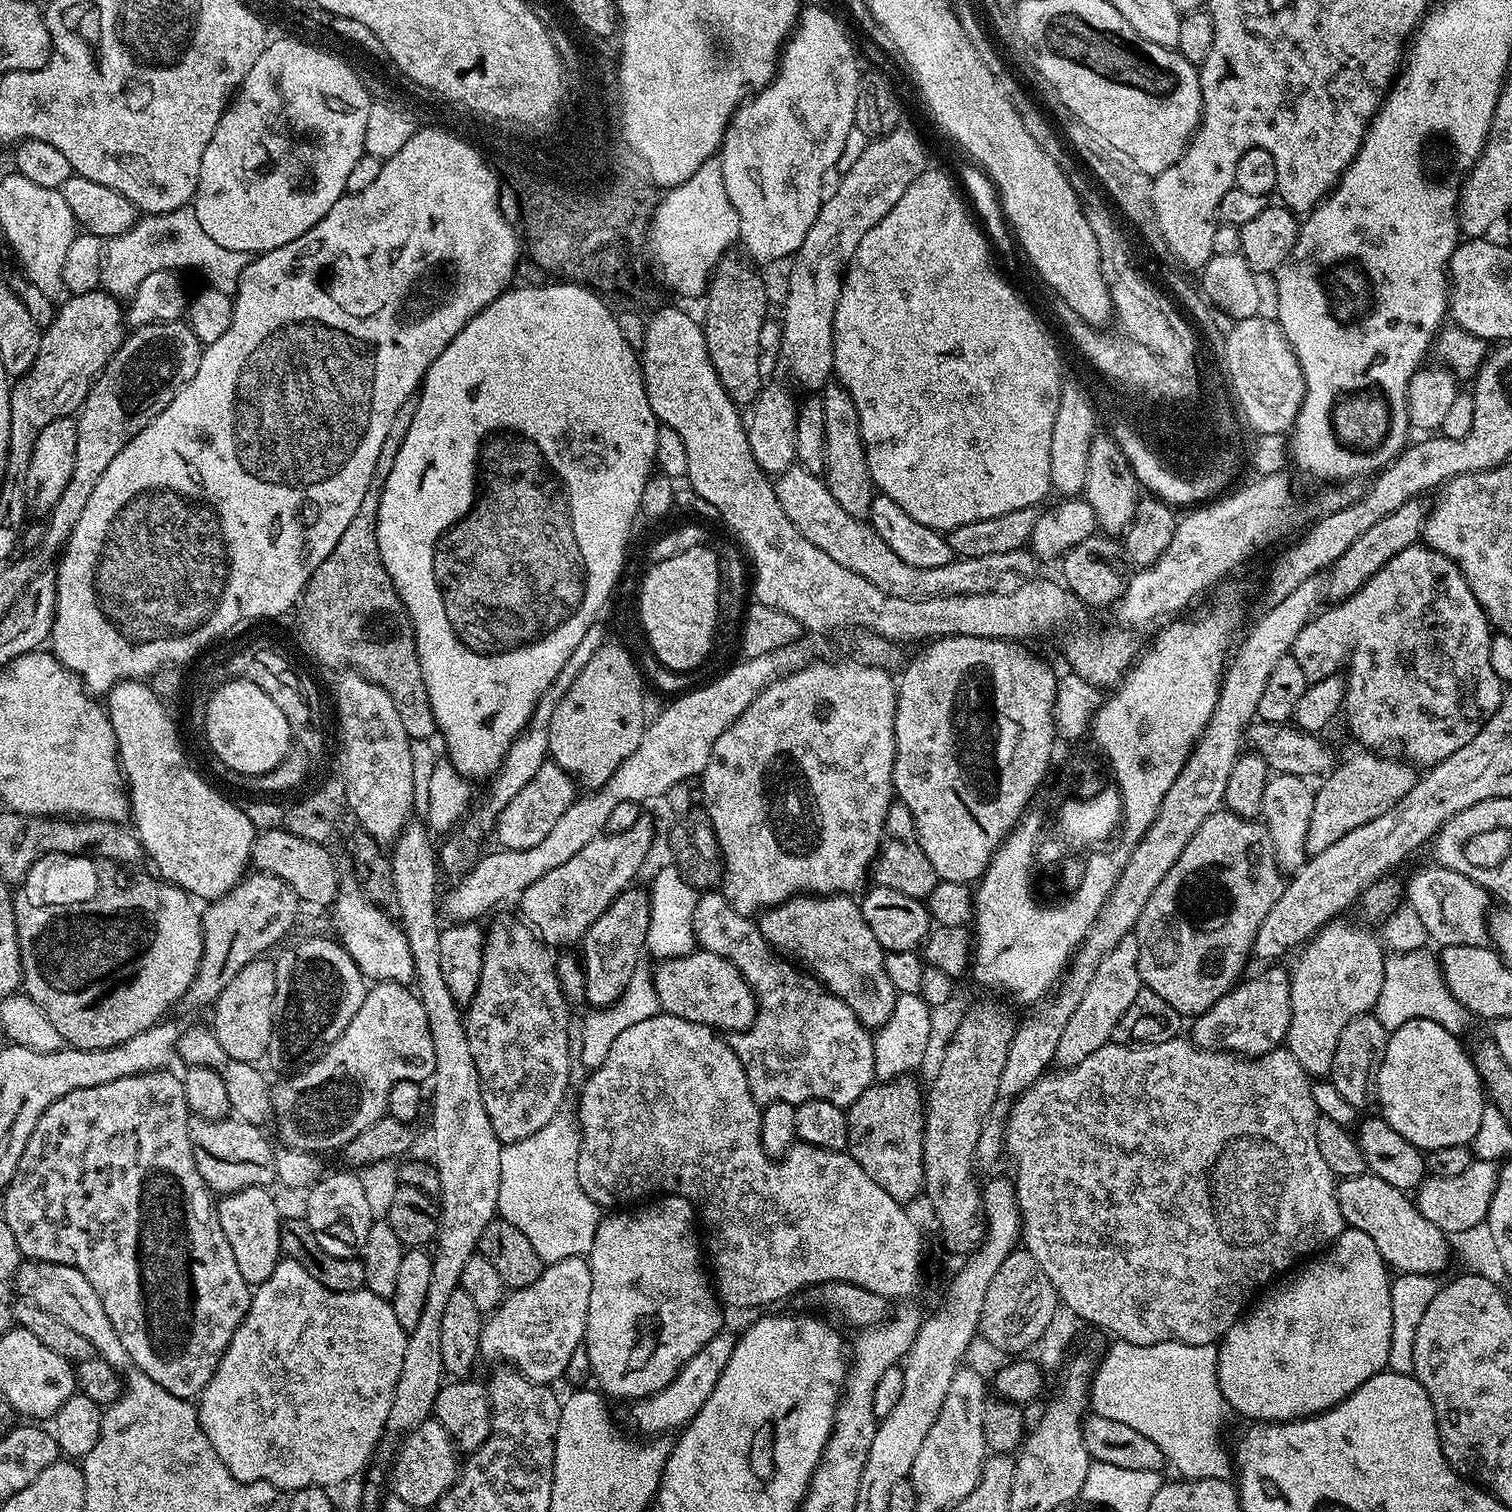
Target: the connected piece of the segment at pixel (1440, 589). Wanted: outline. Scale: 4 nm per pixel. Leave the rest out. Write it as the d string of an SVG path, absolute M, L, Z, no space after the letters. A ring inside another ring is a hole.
M1414 543L1406 550L1394 554L1394 558L1390 558L1390 562L1386 562L1386 566L1382 566L1382 570L1378 570L1378 574L1372 576L1371 582L1364 584L1354 595L1328 607L1332 608L1325 607L1317 611L1303 627L1290 654L1298 662L1298 666L1301 666L1302 674L1306 675L1310 684L1337 673L1348 660L1342 716L1348 719L1348 728L1360 746L1368 750L1383 750L1385 753L1395 754L1407 763L1427 770L1433 764L1450 758L1454 750L1462 750L1462 746L1466 746L1466 742L1470 742L1470 738L1474 738L1474 734L1482 730L1482 726L1494 714L1494 710L1498 710L1506 691L1506 684L1498 678L1498 674L1494 674L1494 666L1490 666L1490 642L1494 632L1488 623L1488 615L1482 610L1478 598L1474 598L1466 578L1460 573L1460 567L1441 552L1435 552L1423 543Z

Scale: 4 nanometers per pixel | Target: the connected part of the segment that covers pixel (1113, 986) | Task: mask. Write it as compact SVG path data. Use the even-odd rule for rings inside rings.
M1129 934L1102 958L1098 970L1094 970L1094 978L1090 986L1082 994L1082 1002L1078 1002L1078 1010L1074 1010L1070 1022L1066 1022L1066 1030L1062 1030L1062 1038L1058 1041L1055 1063L1060 1068L1073 1068L1084 1061L1089 1054L1094 1054L1112 1039L1114 1026L1118 1026L1118 1018L1126 1014L1130 1002L1134 1002L1141 987L1138 974L1138 942L1135 935Z

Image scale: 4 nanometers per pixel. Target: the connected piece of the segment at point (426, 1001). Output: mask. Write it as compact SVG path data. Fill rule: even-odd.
M410 822L405 825L403 831L396 838L392 846L390 854L390 862L393 874L393 884L396 890L395 907L400 908L400 916L398 915L398 923L406 934L406 942L410 946L410 958L414 962L414 970L412 971L412 980L414 981L414 991L419 996L422 1006L426 1010L426 1018L430 1026L430 1038L434 1038L434 1074L430 1081L432 1087L432 1155L430 1160L435 1165L438 1178L441 1179L441 1192L438 1197L438 1227L434 1237L434 1255L432 1256L432 1265L430 1266L430 1287L426 1290L426 1306L422 1306L422 1318L418 1318L418 1326L414 1326L408 1332L408 1341L406 1342L406 1355L402 1358L402 1374L398 1374L398 1386L394 1390L394 1402L390 1406L390 1414L388 1415L387 1431L400 1432L399 1434L407 1434L413 1432L419 1424L433 1415L436 1407L436 1399L438 1398L438 1390L442 1387L446 1380L446 1373L442 1366L442 1314L446 1310L446 1301L450 1298L450 1294L454 1294L454 1290L460 1287L460 1275L462 1274L462 1266L466 1266L466 1262L479 1249L480 1239L482 1238L482 1230L486 1230L486 1226L491 1220L497 1219L498 1213L498 1194L499 1194L499 1178L501 1177L501 1142L498 1134L494 1134L494 1126L490 1126L490 1118L486 1114L486 1108L482 1102L482 1086L478 1078L478 1070L474 1066L474 1057L470 1054L470 1042L466 1038L466 1030L464 1029L465 1017L462 1015L461 1005L457 1004L456 999L450 994L450 989L446 986L446 981L442 978L442 961L438 959L438 938L442 931L442 923L436 917L438 914L438 896L436 900L436 886L438 878L440 879L440 871L438 860L434 849L434 844L430 842L431 835L425 828L423 823L415 824Z

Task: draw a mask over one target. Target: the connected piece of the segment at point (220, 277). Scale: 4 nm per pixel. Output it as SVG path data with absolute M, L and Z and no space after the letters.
M185 206L178 210L163 212L157 216L141 215L126 234L118 234L107 241L102 252L100 282L103 291L117 298L130 298L142 286L149 274L158 270L185 270L193 268L204 275L204 284L235 297L242 270L254 259L253 253L242 250L226 250L226 246L214 242L198 223L195 207Z

